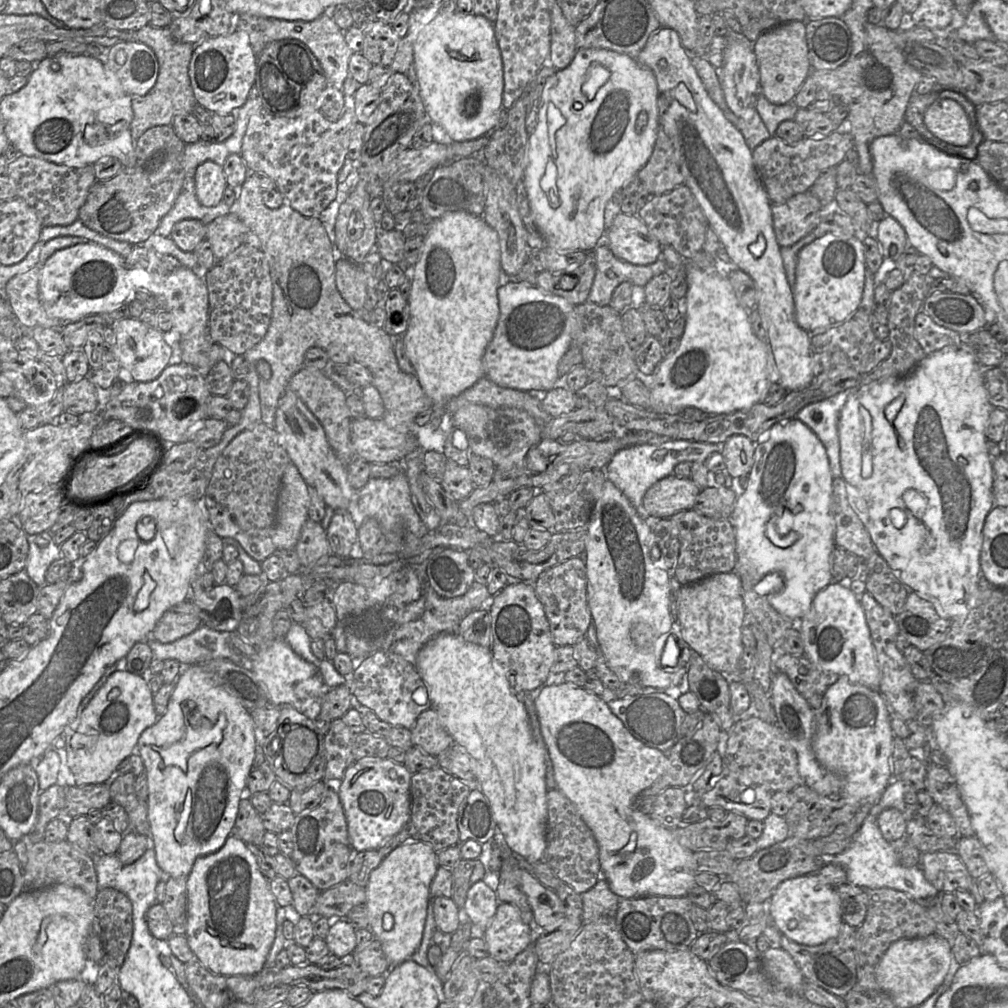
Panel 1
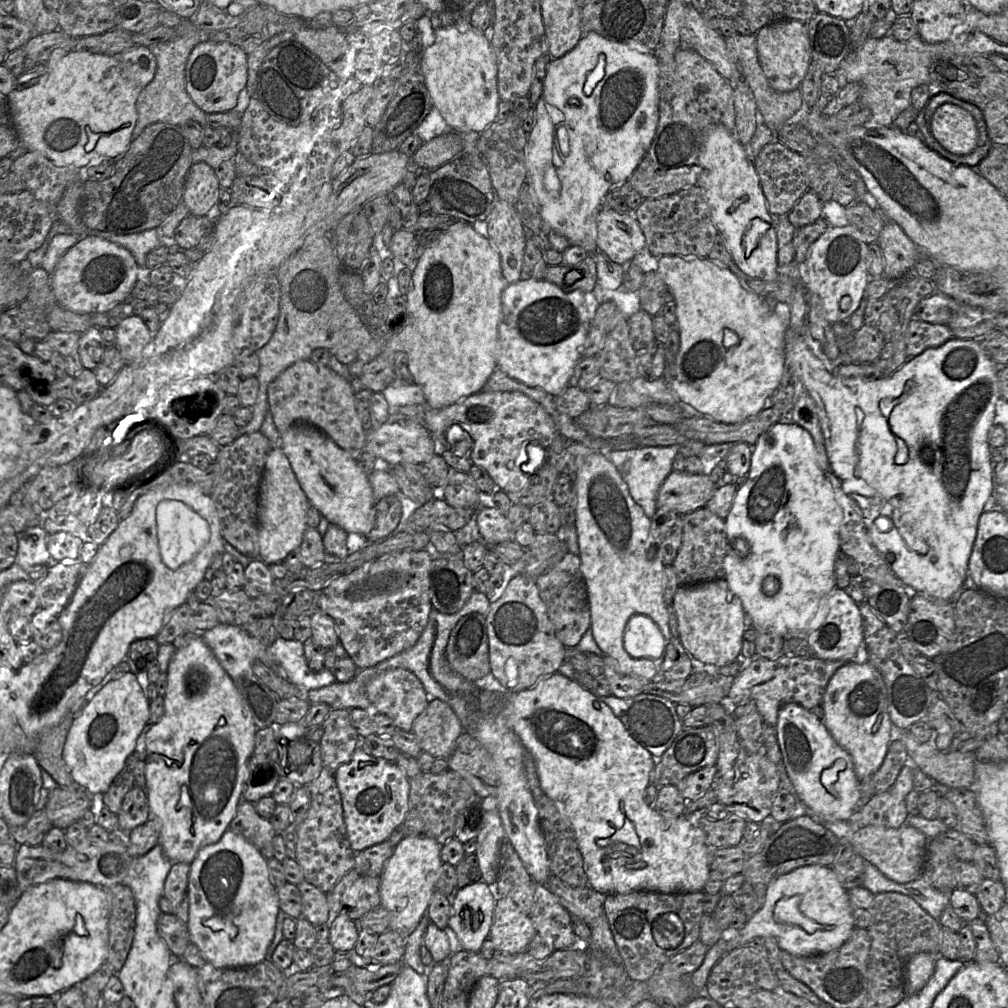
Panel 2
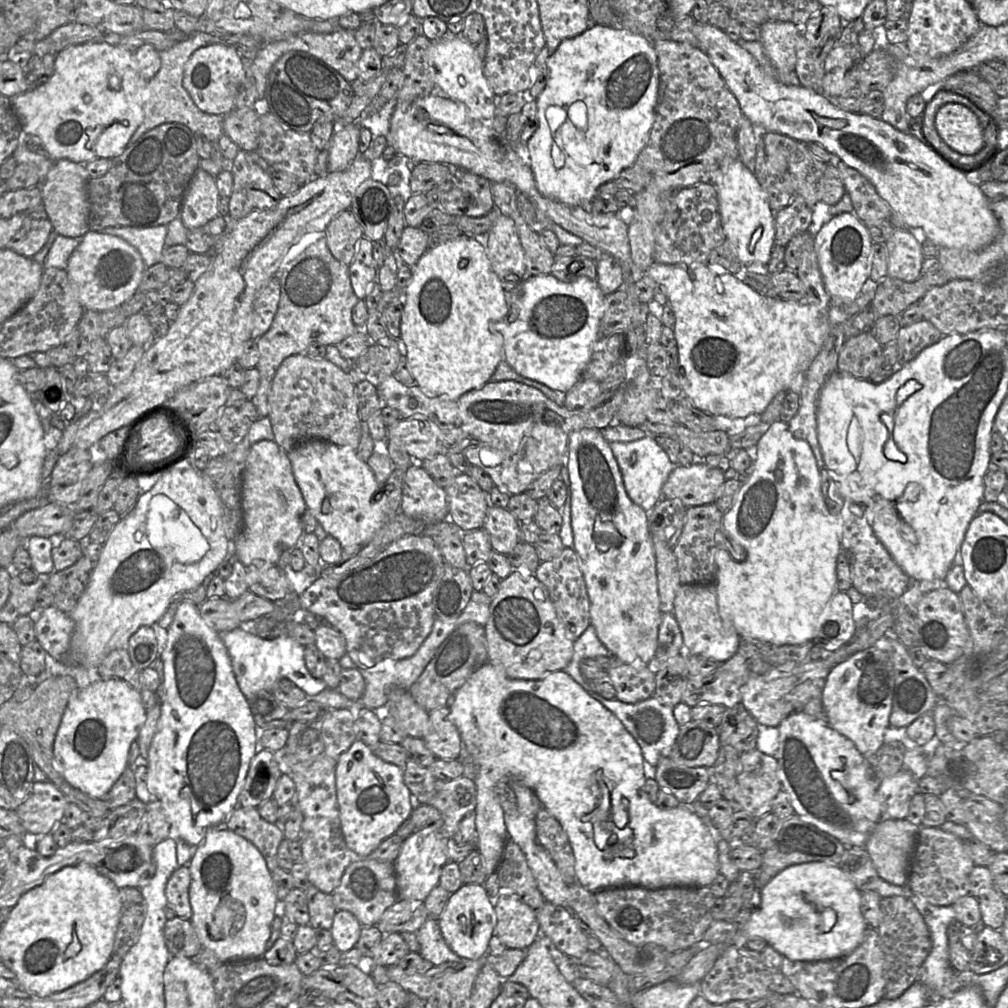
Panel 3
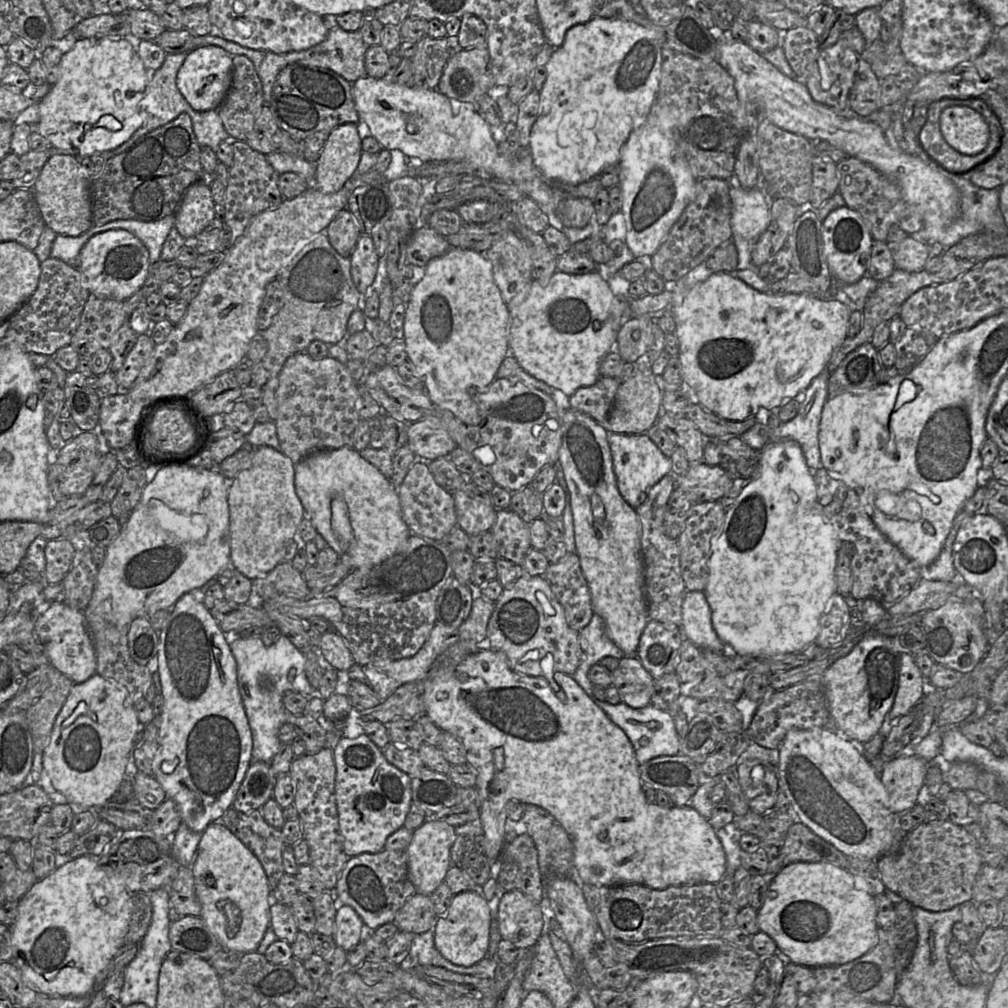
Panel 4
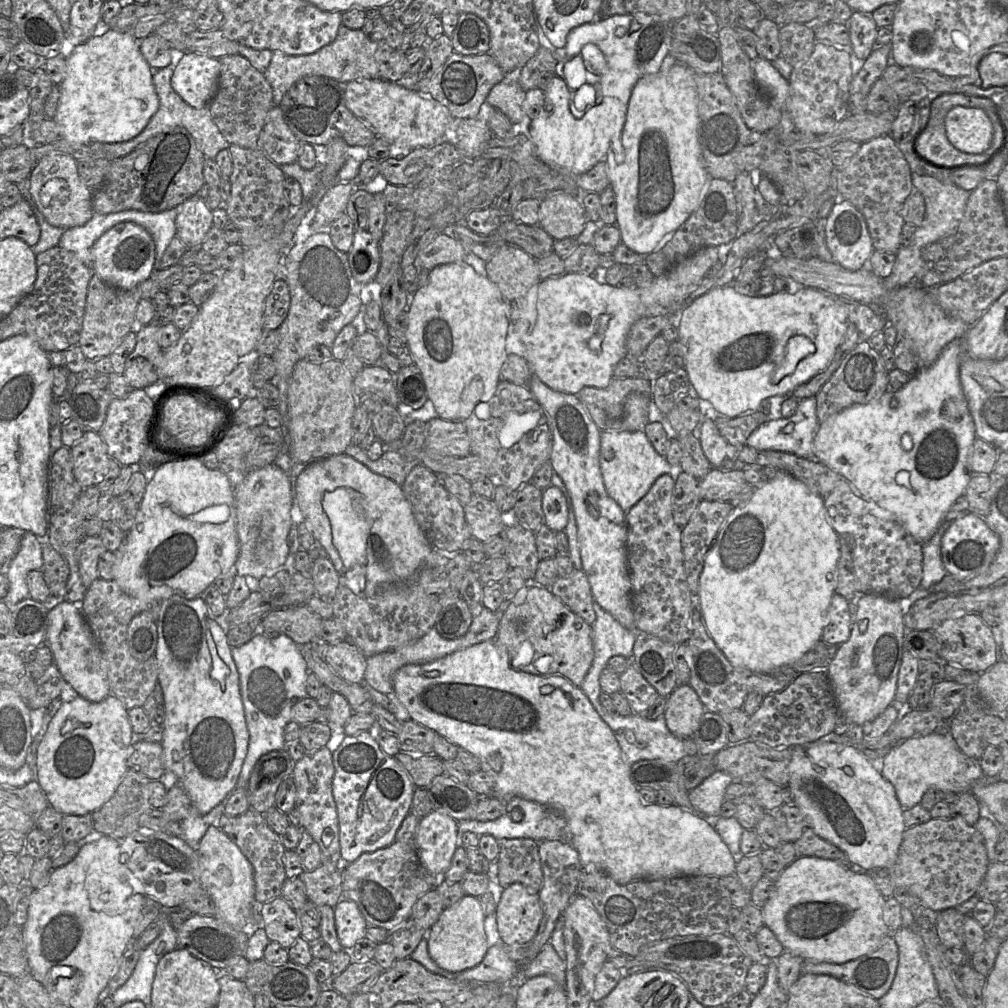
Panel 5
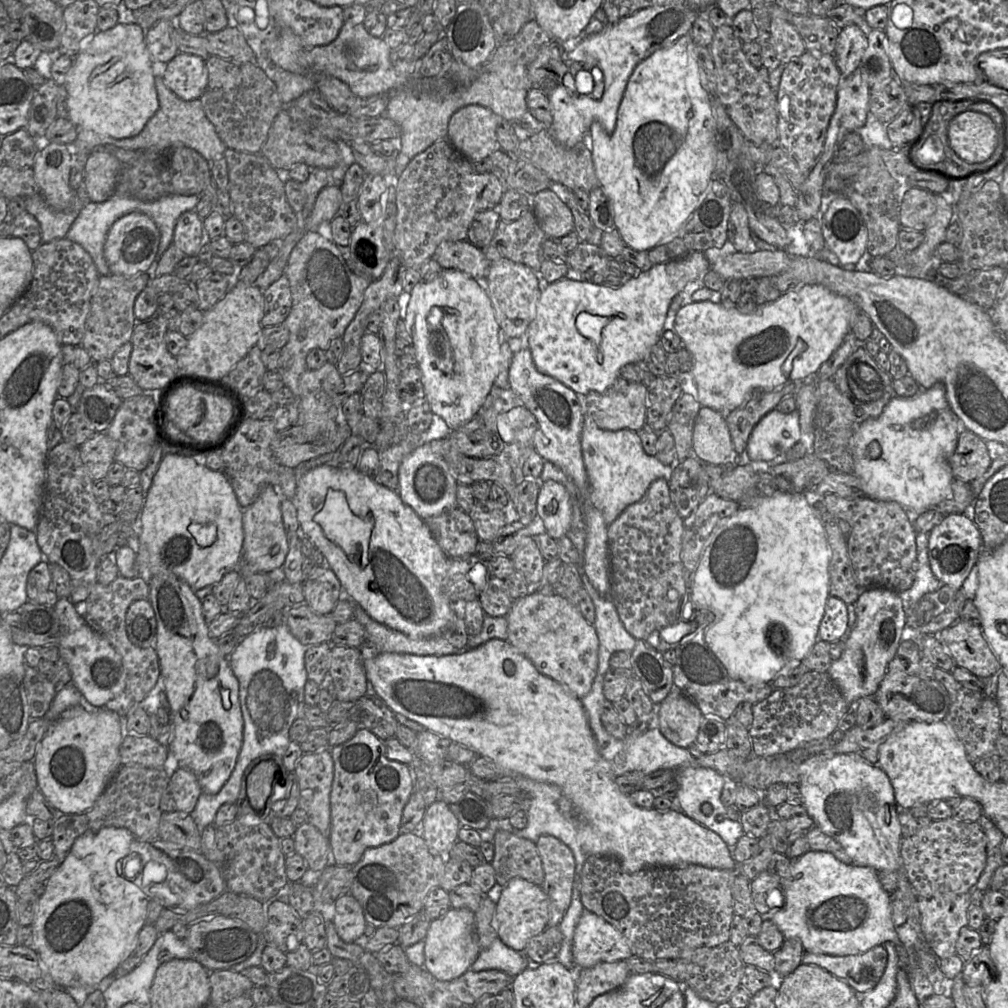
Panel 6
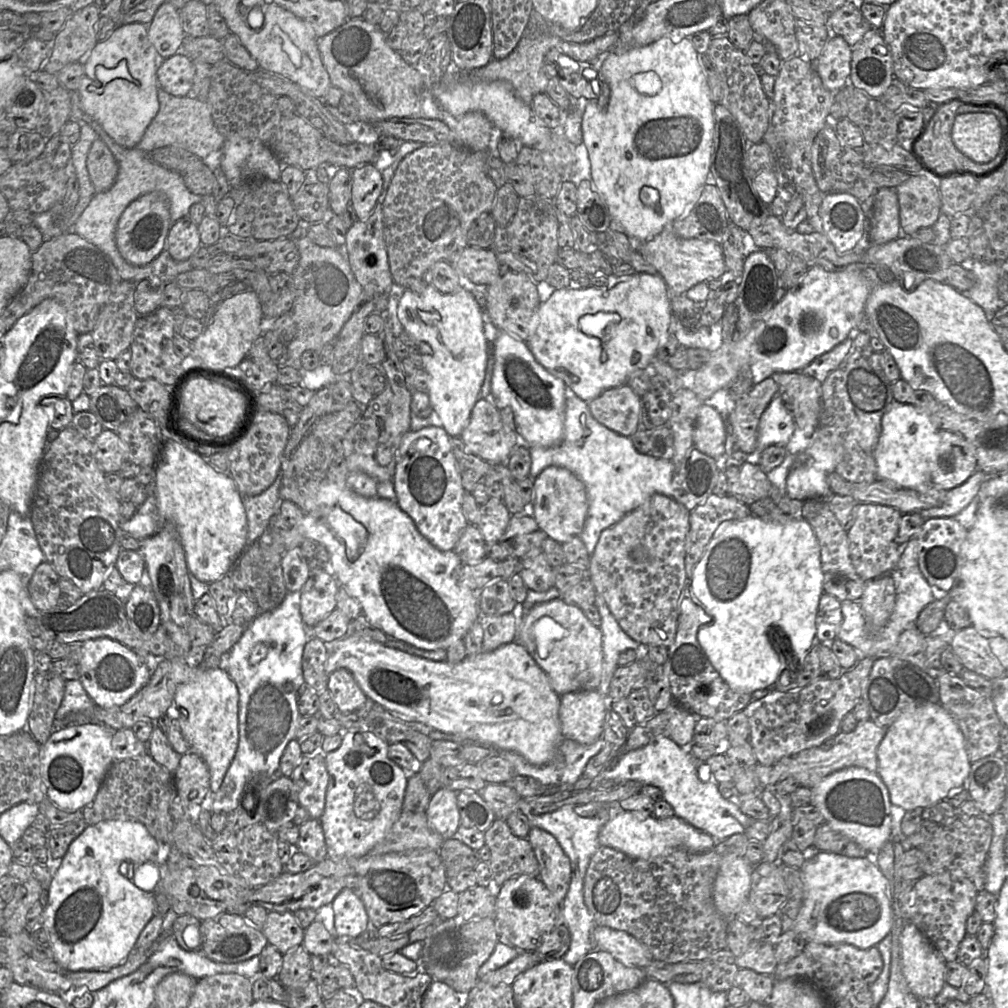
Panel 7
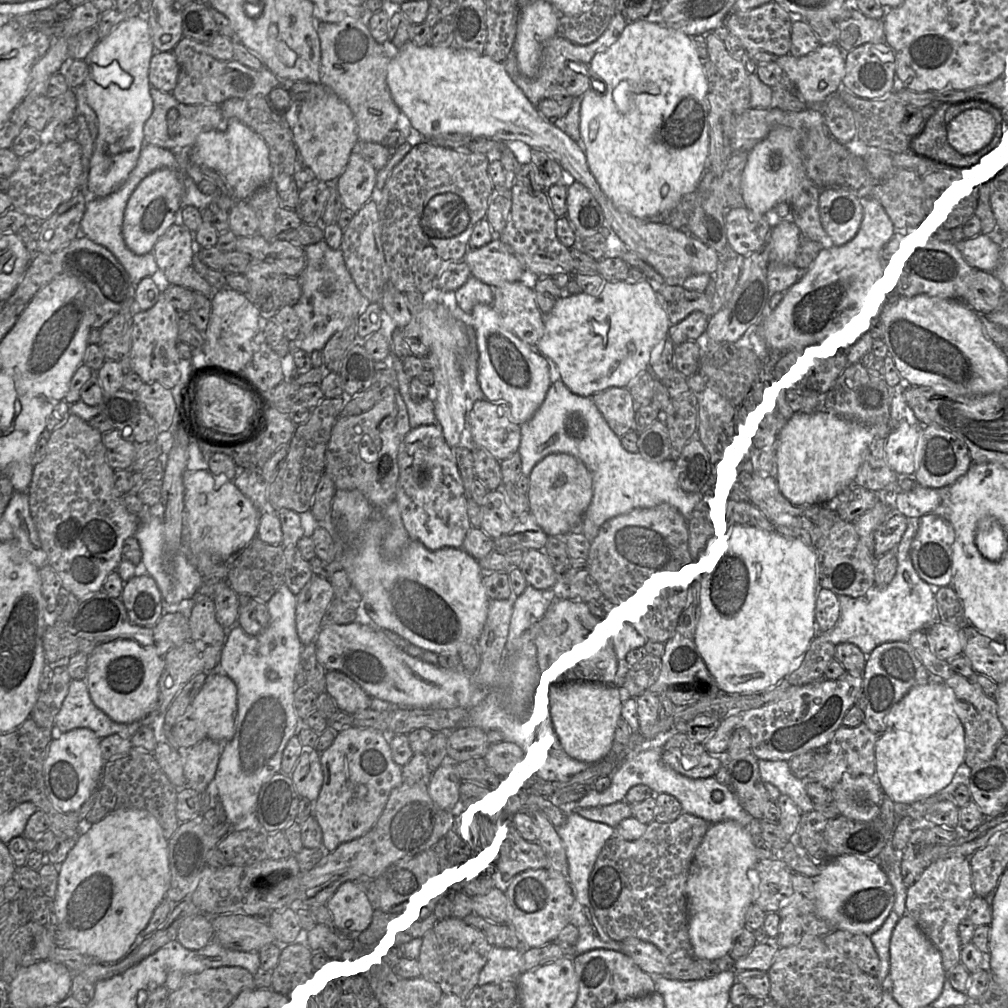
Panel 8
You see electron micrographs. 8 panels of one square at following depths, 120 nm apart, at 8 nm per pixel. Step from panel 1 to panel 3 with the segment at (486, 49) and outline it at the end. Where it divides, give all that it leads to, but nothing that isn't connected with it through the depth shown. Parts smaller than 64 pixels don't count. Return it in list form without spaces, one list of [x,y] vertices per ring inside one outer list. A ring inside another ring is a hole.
[[[446,35],[432,40],[426,50],[426,68],[436,87],[451,99],[464,103],[471,117],[480,120],[494,118],[495,94],[484,75],[484,60],[478,55],[475,45],[461,35]]]

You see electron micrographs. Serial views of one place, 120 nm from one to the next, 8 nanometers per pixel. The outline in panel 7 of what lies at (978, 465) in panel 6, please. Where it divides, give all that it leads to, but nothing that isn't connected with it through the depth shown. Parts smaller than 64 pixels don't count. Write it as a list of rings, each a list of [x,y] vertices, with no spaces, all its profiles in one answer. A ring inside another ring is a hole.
[[[940,430],[939,436],[932,486],[950,490],[966,482],[977,471],[977,460],[972,445],[962,436],[946,430]]]

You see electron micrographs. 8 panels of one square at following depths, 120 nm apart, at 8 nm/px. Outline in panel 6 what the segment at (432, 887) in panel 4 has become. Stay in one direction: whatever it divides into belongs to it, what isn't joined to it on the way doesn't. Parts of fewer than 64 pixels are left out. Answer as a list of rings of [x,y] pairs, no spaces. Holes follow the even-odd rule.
[[[437,799],[427,807],[420,823],[419,835],[431,852],[446,857],[458,840],[460,828],[461,825],[453,812],[445,802]]]

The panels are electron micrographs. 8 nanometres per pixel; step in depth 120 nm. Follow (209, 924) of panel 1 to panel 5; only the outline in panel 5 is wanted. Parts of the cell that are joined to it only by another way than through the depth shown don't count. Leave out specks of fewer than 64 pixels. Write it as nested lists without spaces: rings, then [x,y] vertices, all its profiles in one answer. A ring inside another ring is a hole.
[[[210,825],[195,847],[200,866],[200,884],[216,906],[215,918],[241,928],[249,937],[263,927],[260,903],[255,900],[253,867],[239,847],[217,826]]]

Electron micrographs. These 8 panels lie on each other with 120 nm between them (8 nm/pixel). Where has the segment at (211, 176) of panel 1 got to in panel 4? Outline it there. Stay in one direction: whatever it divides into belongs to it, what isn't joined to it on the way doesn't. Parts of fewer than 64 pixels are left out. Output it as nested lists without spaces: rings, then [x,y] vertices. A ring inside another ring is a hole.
[[[198,180],[185,191],[174,214],[174,227],[183,238],[194,238],[215,218],[214,207],[210,186]]]

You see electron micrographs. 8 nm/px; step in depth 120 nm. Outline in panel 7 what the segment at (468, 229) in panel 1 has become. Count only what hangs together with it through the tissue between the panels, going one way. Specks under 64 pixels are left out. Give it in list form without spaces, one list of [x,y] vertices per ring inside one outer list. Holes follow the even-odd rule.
[[[427,285],[422,293],[405,290],[398,305],[398,319],[403,328],[410,333],[416,342],[423,369],[428,374],[427,393],[430,404],[441,421],[442,427],[450,437],[460,437],[470,421],[472,409],[480,399],[480,391],[485,378],[491,344],[484,335],[485,311],[474,294],[465,287],[452,294],[443,294],[434,286]]]

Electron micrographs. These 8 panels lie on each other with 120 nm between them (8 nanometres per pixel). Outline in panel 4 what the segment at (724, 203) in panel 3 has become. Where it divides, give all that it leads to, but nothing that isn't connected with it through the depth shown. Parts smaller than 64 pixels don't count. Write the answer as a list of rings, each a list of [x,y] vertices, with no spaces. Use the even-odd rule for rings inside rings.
[[[734,176],[727,181],[731,182],[732,236],[741,236],[749,242],[755,242],[769,225],[770,204],[756,188],[746,190],[739,187]]]

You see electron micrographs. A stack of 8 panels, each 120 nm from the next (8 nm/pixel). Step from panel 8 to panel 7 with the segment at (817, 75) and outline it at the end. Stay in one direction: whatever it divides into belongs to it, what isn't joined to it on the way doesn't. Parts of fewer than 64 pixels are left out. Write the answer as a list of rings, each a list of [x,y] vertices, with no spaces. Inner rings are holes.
[[[832,35],[825,44],[814,67],[823,86],[836,93],[849,84],[852,48],[840,36]]]

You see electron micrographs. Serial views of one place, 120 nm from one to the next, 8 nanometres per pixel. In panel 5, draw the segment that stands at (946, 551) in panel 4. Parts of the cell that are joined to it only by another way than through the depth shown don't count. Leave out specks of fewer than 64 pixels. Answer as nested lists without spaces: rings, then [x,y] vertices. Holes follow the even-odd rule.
[[[953,521],[941,523],[936,533],[927,542],[922,544],[923,575],[920,587],[904,602],[905,606],[913,604],[918,599],[928,595],[934,584],[948,575],[941,557],[942,536]]]

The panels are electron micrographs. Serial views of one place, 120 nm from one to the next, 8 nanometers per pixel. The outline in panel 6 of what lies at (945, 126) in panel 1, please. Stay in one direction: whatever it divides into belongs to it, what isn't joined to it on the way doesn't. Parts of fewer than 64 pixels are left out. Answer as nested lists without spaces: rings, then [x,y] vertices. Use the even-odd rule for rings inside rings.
[[[964,111],[948,126],[948,140],[958,156],[969,163],[987,161],[998,145],[997,126],[982,111]]]

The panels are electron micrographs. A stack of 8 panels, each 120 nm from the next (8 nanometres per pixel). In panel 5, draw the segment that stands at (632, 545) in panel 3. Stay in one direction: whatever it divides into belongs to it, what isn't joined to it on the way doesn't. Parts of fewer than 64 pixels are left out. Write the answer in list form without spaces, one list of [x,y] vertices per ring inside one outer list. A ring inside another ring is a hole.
[[[532,376],[528,388],[542,406],[552,432],[549,462],[570,495],[574,509],[582,571],[590,584],[592,597],[629,630],[636,630],[630,599],[626,558],[626,513],[608,495],[600,469],[601,430],[589,416],[577,395],[558,392]]]

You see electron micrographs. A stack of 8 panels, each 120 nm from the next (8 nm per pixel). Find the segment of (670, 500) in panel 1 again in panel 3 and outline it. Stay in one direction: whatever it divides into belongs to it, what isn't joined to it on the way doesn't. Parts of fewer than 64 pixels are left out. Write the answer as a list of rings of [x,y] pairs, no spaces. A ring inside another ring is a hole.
[[[696,460],[685,467],[677,465],[662,488],[666,499],[680,500],[686,508],[714,503],[726,479],[718,467]]]

